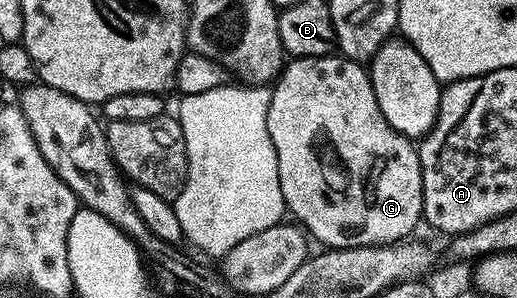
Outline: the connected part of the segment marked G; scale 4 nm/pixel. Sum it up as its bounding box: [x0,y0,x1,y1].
[266,53,424,249]

